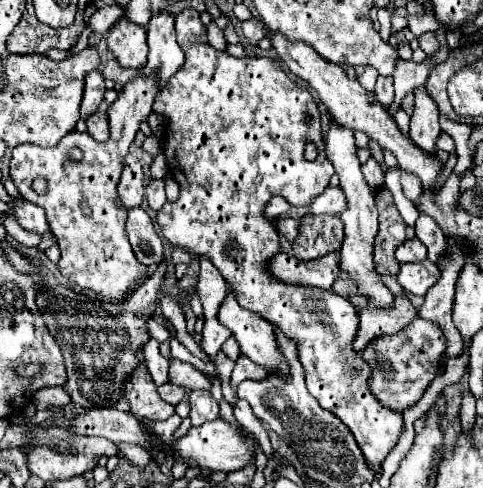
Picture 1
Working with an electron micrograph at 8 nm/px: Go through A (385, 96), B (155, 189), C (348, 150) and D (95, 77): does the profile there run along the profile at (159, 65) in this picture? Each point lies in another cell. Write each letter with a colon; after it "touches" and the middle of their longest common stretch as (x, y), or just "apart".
A: apart
B: apart
C: apart
D: apart

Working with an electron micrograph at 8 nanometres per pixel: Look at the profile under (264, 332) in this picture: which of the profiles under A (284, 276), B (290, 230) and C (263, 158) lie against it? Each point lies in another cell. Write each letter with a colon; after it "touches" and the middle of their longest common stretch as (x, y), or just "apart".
A: apart
B: apart
C: touches (247, 308)

